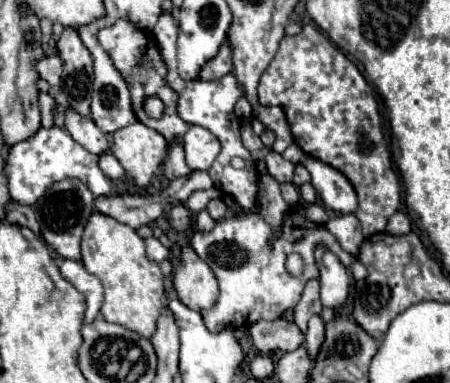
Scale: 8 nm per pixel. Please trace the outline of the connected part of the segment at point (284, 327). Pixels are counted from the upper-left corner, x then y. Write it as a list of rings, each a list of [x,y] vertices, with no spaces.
[[[280,318],[280,320],[258,320],[250,328],[250,336],[254,346],[262,354],[270,352],[290,352],[296,350],[304,342],[304,334],[296,328],[296,324]]]

